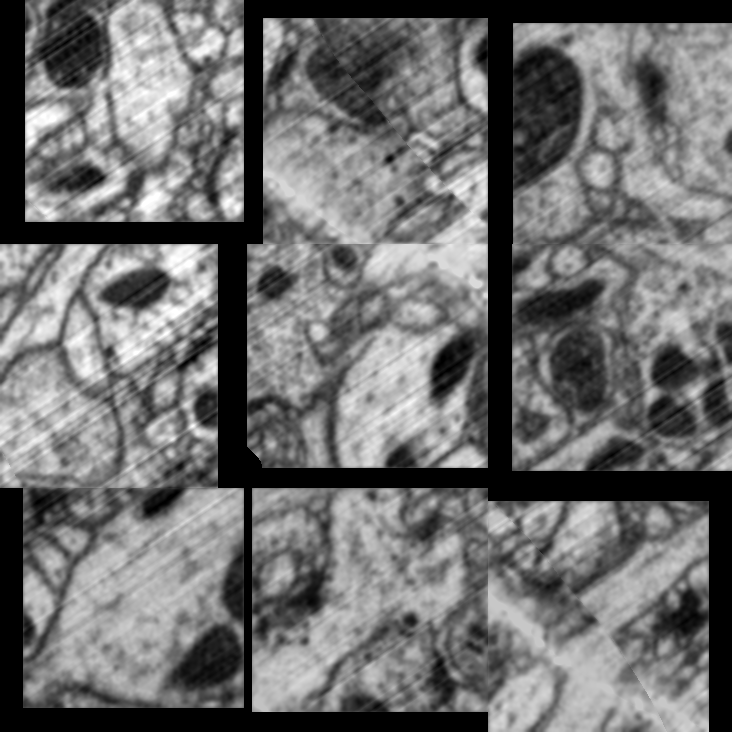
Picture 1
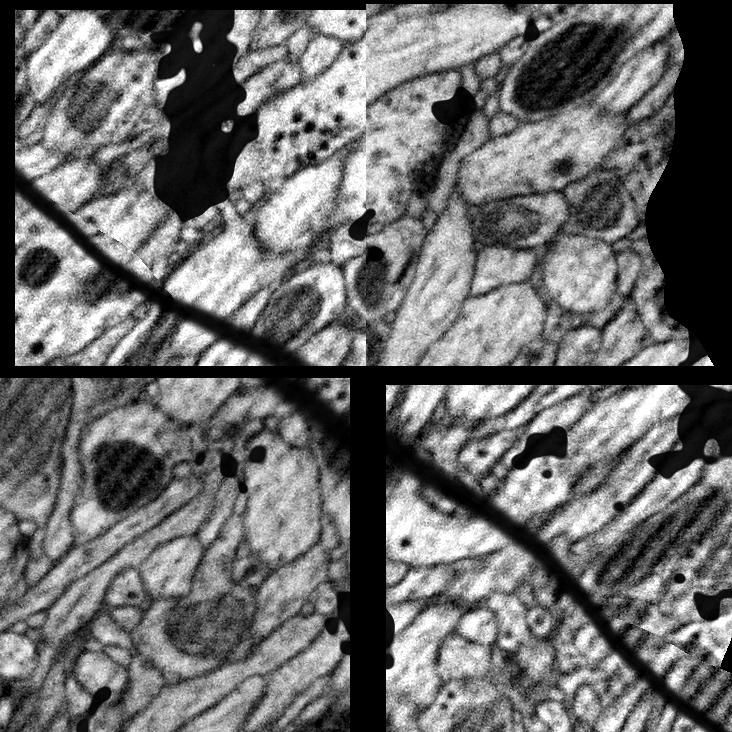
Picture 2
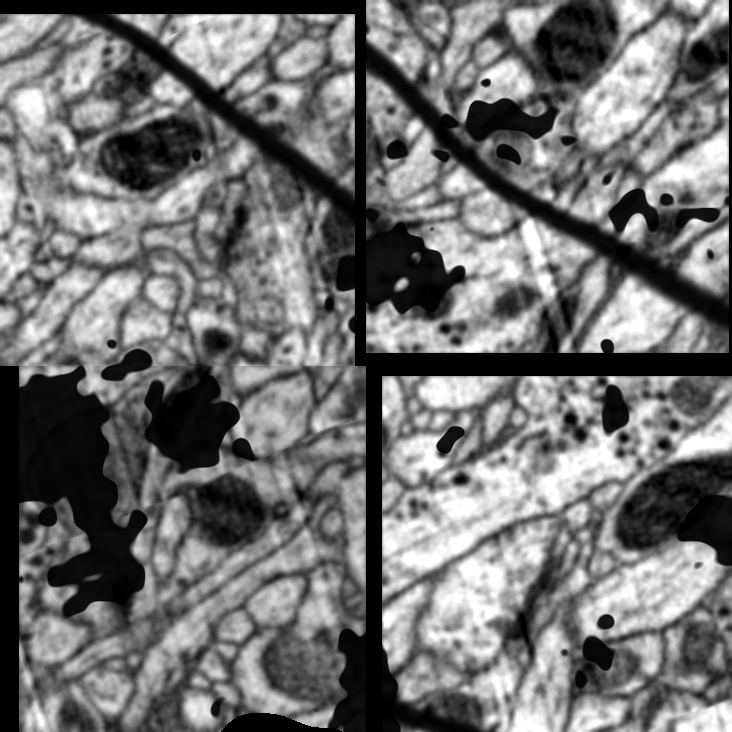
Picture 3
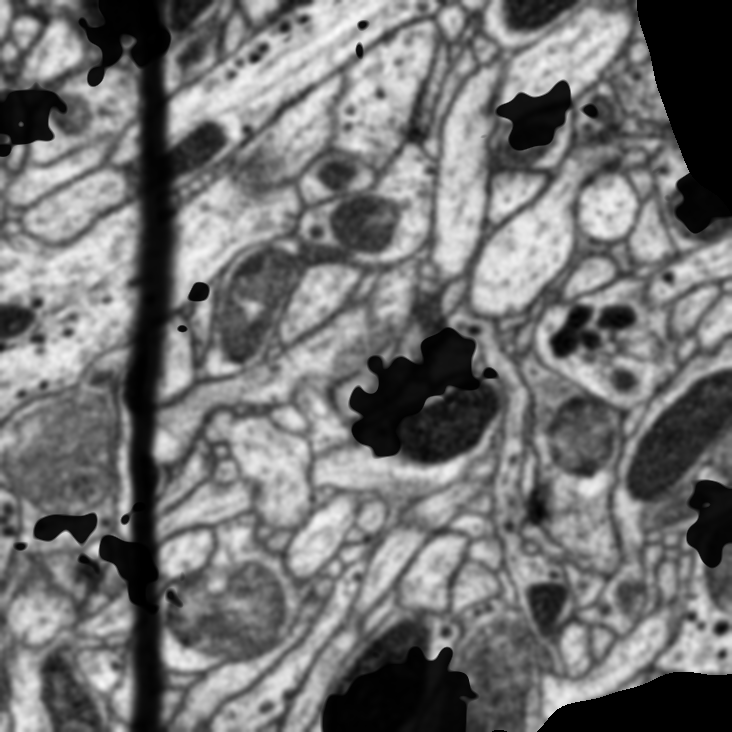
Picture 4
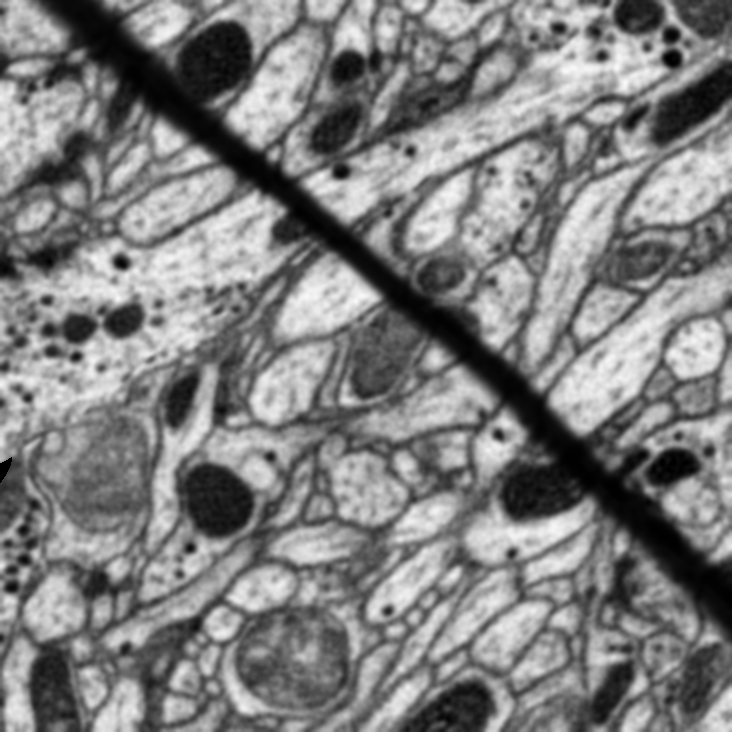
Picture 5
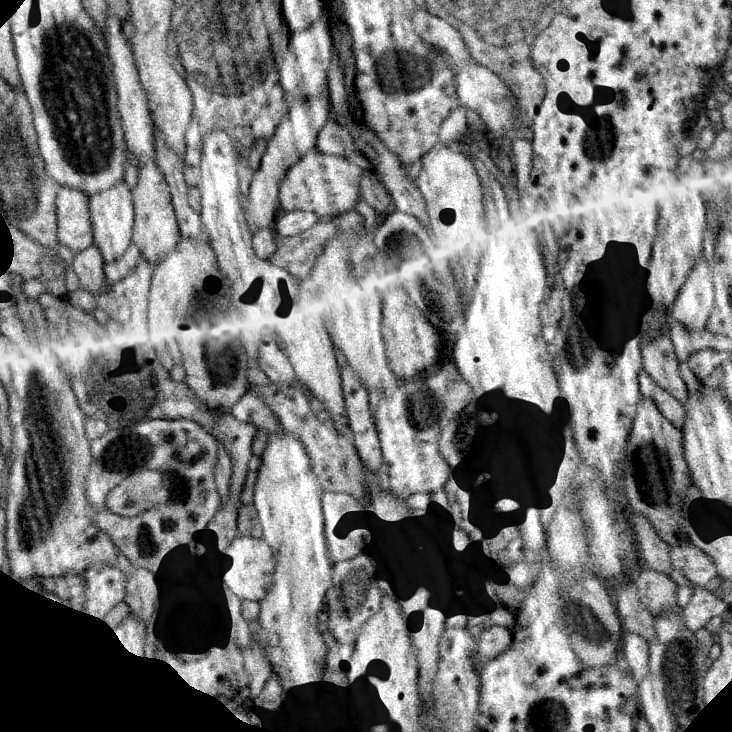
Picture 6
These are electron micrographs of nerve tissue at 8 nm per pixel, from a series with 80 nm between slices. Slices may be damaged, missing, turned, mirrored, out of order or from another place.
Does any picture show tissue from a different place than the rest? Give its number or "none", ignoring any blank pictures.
1

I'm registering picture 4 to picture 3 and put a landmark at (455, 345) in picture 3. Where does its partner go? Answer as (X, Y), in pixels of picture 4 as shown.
(69, 336)

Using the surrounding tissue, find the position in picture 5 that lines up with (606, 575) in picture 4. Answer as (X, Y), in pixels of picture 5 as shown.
(684, 649)

